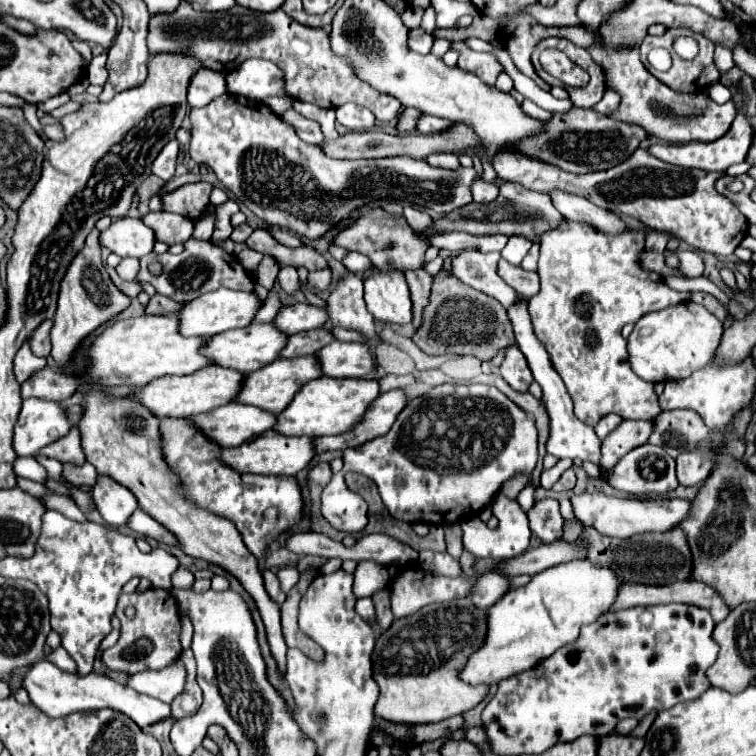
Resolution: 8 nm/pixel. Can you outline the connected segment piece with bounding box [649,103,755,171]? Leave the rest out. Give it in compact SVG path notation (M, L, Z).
M745 103L739 107L737 111L737 119L731 125L731 129L727 131L727 135L723 135L719 141L713 143L699 143L699 141L691 141L691 143L653 143L649 153L655 155L661 161L667 161L671 165L679 165L679 167L689 167L689 169L703 169L703 171L725 171L727 167L735 165L735 163L743 163L751 145L753 145L753 125L749 121L749 115L745 113Z

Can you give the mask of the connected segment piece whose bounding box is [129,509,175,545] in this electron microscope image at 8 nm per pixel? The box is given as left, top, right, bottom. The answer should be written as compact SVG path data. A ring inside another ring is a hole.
M137 509L131 519L129 519L129 527L141 535L141 537L151 537L159 543L165 543L165 545L175 545L171 533L167 533L167 529L163 529L163 525L159 525L151 515L143 513L141 509Z

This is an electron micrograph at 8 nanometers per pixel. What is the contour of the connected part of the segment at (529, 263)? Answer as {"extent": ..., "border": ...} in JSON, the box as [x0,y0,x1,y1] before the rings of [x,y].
{"extent":[521,242,540,272],"border":[[[532,242],[532,247],[529,253],[525,256],[525,258],[521,262],[521,267],[528,271],[537,272],[539,251],[540,251],[539,245]]]}

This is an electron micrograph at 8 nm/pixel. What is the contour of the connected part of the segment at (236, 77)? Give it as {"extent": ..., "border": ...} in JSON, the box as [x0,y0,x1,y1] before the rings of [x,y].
{"extent":[227,59,285,101],"border":[[[251,59],[243,61],[239,69],[227,75],[227,89],[231,95],[243,95],[247,99],[263,101],[273,95],[285,95],[283,71],[277,69],[271,61]]]}

